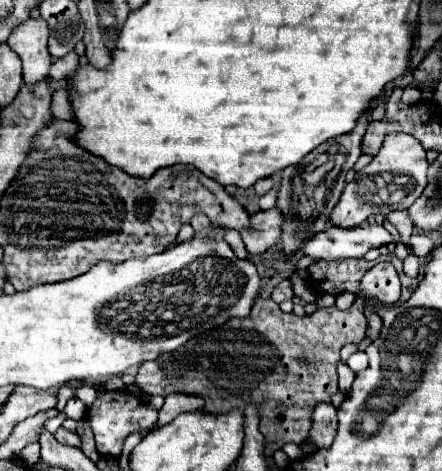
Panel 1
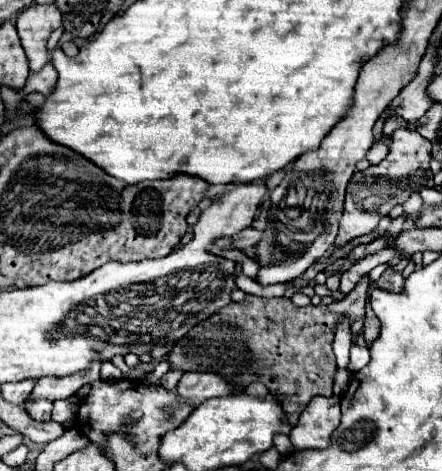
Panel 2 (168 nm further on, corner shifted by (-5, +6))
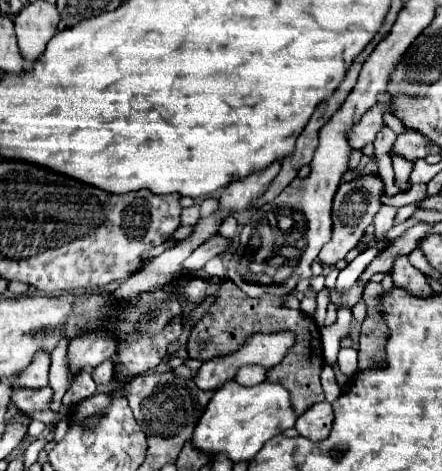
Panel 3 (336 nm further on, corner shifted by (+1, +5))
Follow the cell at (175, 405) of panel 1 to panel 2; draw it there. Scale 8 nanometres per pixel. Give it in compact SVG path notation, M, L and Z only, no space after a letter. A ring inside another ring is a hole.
M184 373L178 383L178 393L182 399L200 405L206 399L230 395L230 385L216 373Z

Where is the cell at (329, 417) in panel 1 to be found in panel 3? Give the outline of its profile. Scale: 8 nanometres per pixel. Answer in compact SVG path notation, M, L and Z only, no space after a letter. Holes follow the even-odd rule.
M318 402L314 406L310 406L298 420L296 420L296 430L300 436L312 440L312 442L318 442L318 440L324 440L328 434L330 434L330 428L332 428L332 420L334 420L334 414L332 414L332 406L328 402Z

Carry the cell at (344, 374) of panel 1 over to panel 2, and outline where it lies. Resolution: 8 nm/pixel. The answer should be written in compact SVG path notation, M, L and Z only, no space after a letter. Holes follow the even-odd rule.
M342 319L334 337L334 355L336 355L338 367L348 367L350 347L352 347L352 321Z

